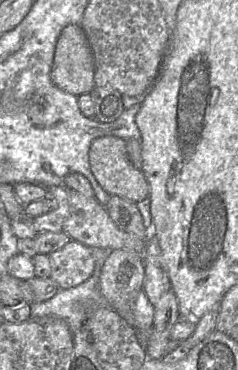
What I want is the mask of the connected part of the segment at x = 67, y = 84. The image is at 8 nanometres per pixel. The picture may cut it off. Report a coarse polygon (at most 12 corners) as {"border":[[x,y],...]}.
{"border":[[80,24],[58,37],[51,80],[89,93],[94,54]]}

